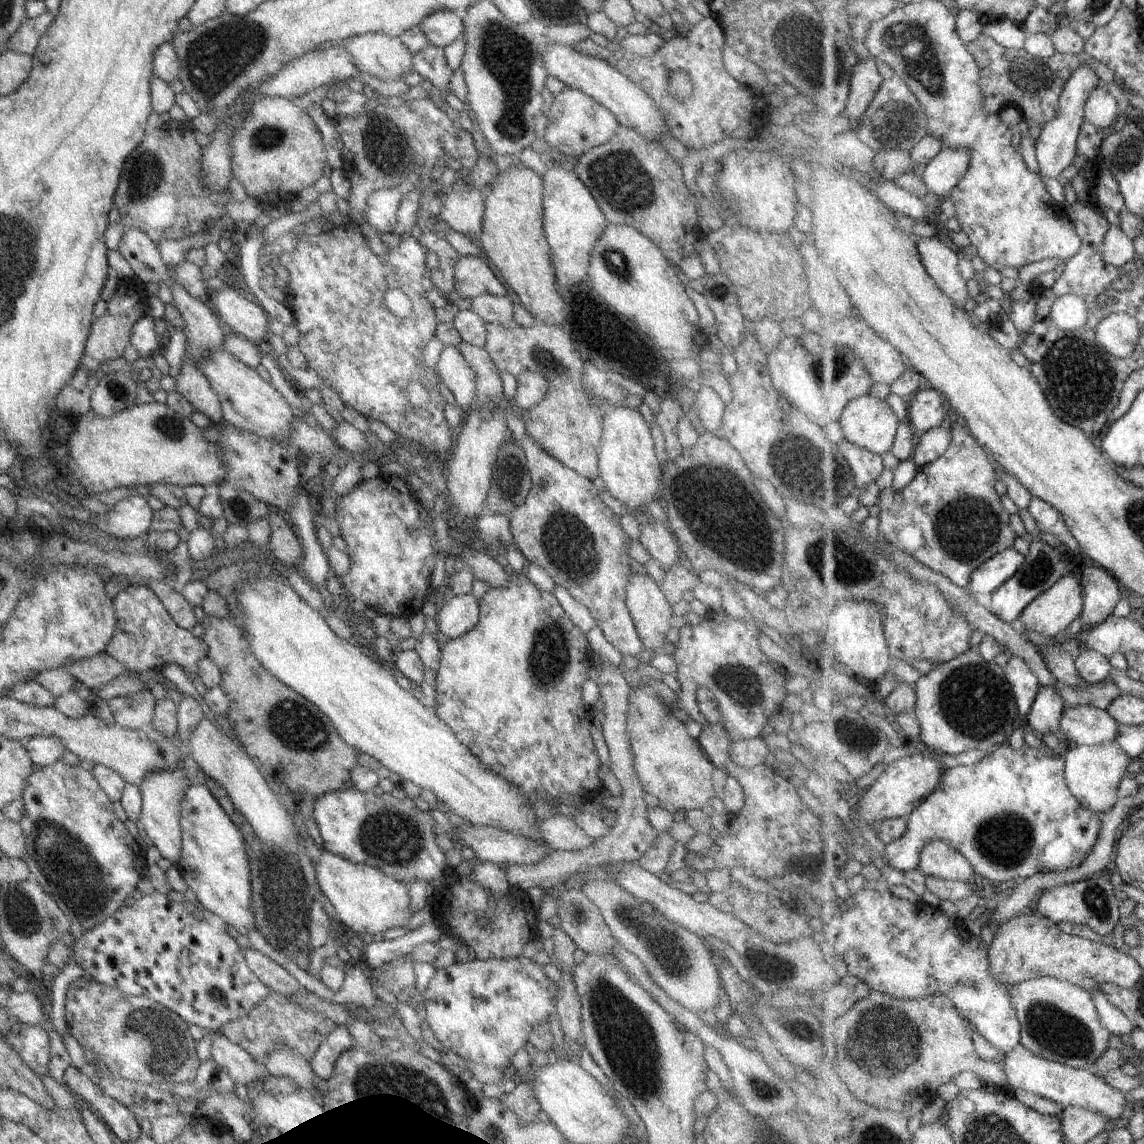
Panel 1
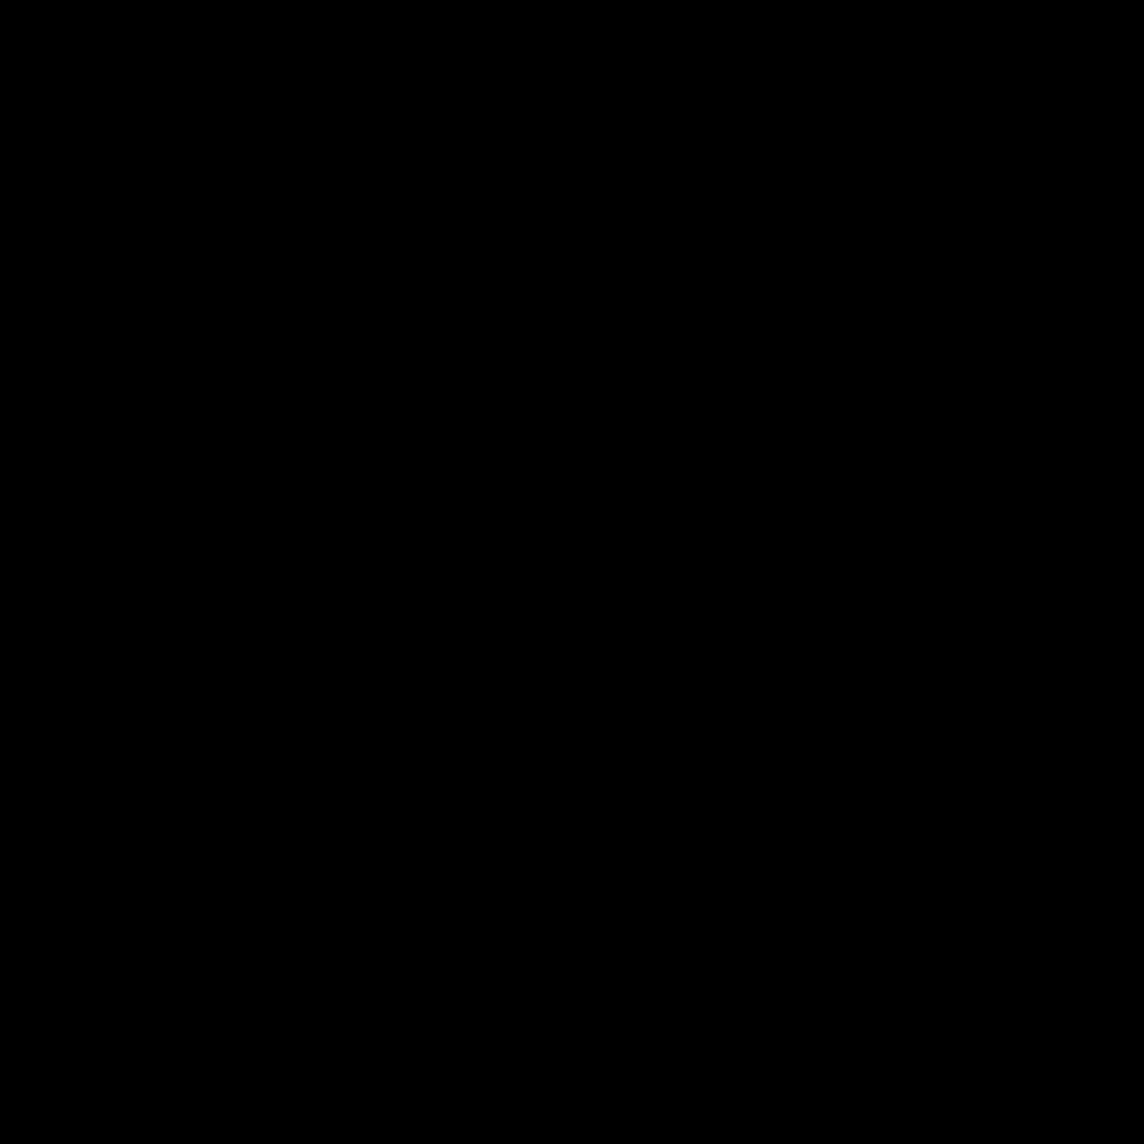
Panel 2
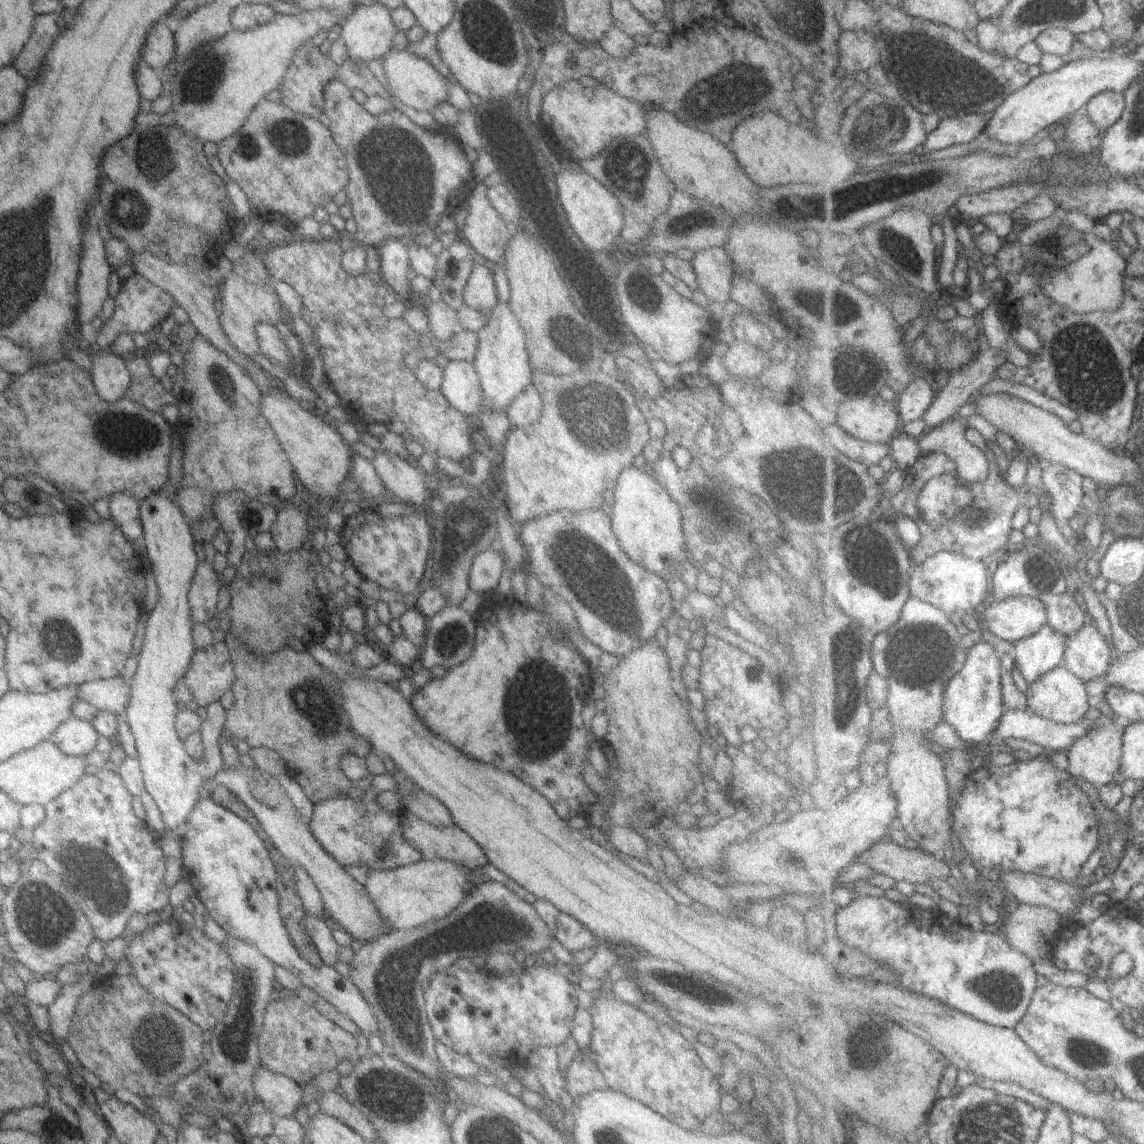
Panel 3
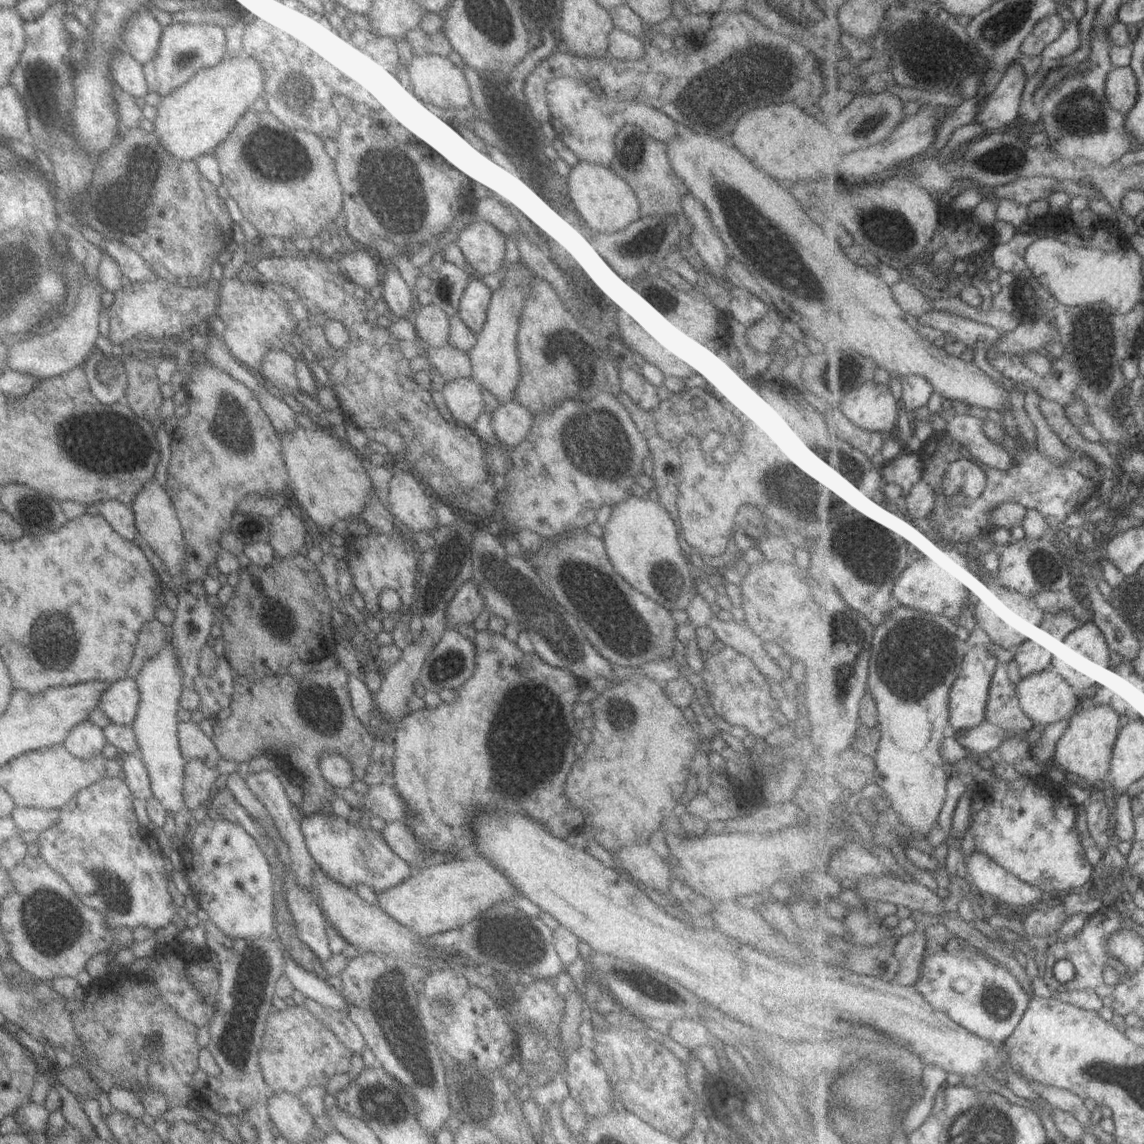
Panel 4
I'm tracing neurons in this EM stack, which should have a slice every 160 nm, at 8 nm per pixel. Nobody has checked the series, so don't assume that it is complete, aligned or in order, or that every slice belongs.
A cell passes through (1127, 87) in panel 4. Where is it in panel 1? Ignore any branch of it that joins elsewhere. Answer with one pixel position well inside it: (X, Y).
(1102, 109)

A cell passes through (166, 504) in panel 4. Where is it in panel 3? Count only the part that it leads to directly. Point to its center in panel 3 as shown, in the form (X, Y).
(172, 778)

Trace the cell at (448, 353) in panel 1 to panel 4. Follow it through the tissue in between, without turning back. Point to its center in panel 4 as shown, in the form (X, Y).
(463, 397)

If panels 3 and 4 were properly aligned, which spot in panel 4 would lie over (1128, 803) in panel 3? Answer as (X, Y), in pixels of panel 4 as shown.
(1122, 811)

